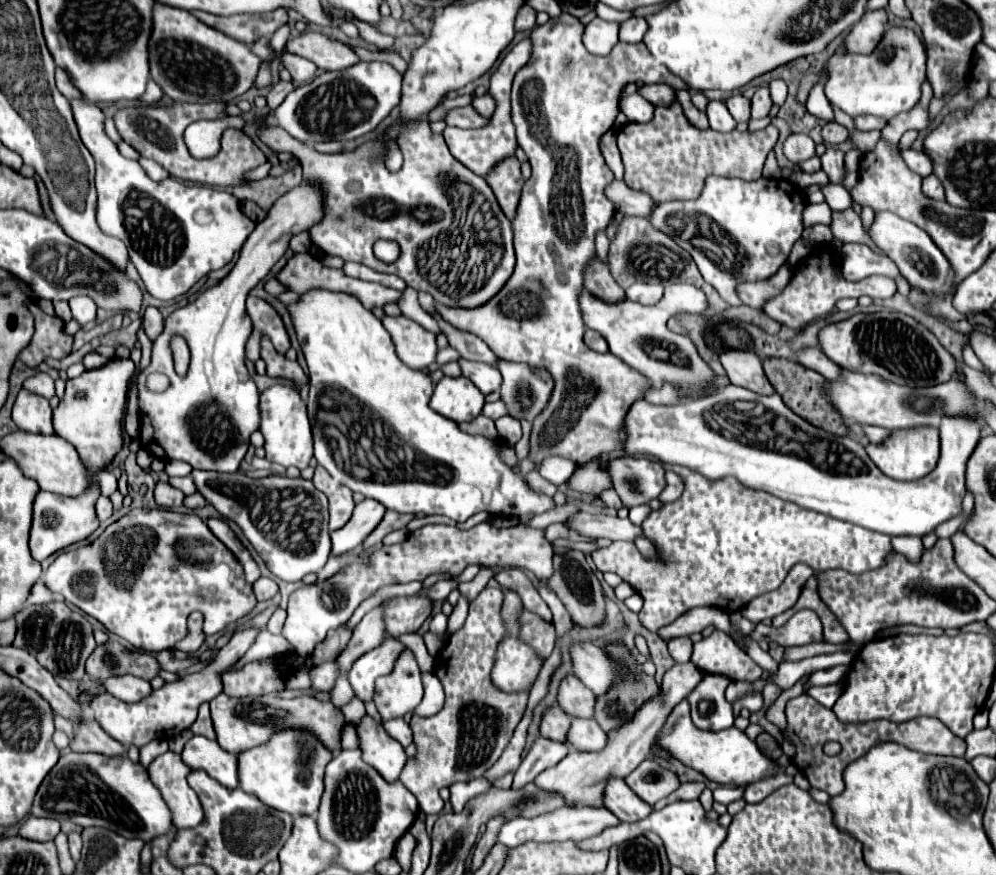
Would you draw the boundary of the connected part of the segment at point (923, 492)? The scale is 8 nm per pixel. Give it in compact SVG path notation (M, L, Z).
M732 384L712 396L688 400L676 406L656 406L646 400L636 400L630 406L630 412L626 412L624 432L626 438L622 442L622 450L630 456L654 456L666 464L686 466L692 472L708 476L708 480L734 476L746 488L770 492L776 498L794 502L802 508L822 512L888 536L924 536L930 534L938 524L960 514L962 498L966 494L966 462L980 440L978 420L966 420L964 416L944 416L940 424L942 450L934 472L926 474L918 482L894 482L878 470L878 466L866 456L866 450L852 438L834 436L812 426L794 414L778 394L762 396Z

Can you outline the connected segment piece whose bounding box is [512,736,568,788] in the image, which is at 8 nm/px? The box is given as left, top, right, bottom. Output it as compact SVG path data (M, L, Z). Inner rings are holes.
M538 736L530 746L528 754L524 756L520 768L514 774L514 788L522 788L524 784L532 782L540 772L550 766L556 766L568 754L568 746L556 740L546 740Z

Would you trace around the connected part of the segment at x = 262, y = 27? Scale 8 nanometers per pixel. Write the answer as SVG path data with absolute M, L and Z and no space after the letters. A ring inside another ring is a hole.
M278 8L274 12L266 12L266 14L236 14L236 16L214 16L214 14L206 14L202 10L192 12L198 20L202 20L204 24L220 30L222 34L228 34L230 38L236 38L238 42L244 44L252 44L262 36L272 36L282 24L288 22L288 12L286 8Z

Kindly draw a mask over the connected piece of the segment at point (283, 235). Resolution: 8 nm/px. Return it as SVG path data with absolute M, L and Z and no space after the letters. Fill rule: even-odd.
M302 180L296 188L280 196L274 206L268 210L266 218L256 224L254 232L248 236L246 244L240 250L240 258L234 264L232 272L220 280L216 286L202 292L196 300L192 300L188 306L174 310L166 318L164 332L154 340L152 344L152 362L150 366L140 374L138 388L140 388L140 414L142 414L142 430L140 430L140 446L150 450L160 460L184 460L192 468L198 470L212 470L212 472L236 472L248 446L250 446L250 434L258 430L260 426L260 410L258 410L258 390L256 384L250 380L248 370L244 366L244 346L252 332L252 322L246 312L246 298L248 292L270 272L270 268L284 256L288 250L288 242L294 234L300 234L310 228L310 224L316 224L322 220L322 188L318 184L306 184ZM172 336L182 336L192 352L190 370L186 378L180 378L174 372L174 360L170 350ZM152 372L162 372L168 376L170 386L164 392L152 392L146 388L146 378Z

